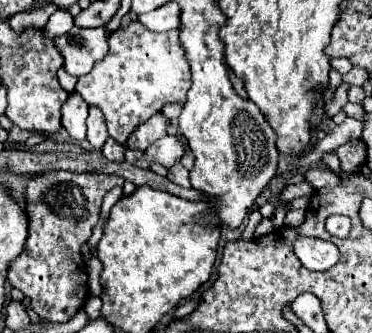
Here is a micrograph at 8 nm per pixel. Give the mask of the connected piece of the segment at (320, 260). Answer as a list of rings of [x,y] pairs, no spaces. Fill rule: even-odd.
[[[297,236],[293,242],[293,252],[299,262],[313,272],[325,272],[339,260],[339,250],[335,244],[309,236]]]

